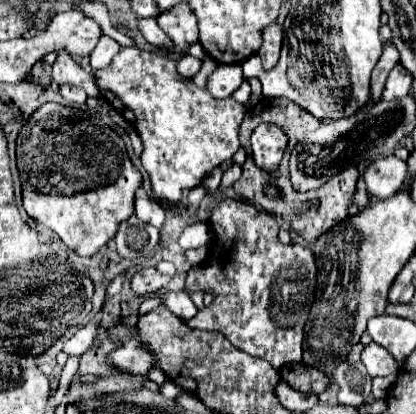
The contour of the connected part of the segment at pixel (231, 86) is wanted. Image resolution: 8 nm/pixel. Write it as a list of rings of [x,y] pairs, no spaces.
[[[241,63],[237,65],[219,65],[215,69],[215,73],[209,77],[207,83],[207,91],[217,97],[229,97],[233,95],[233,91],[243,83],[243,73],[241,73]]]

